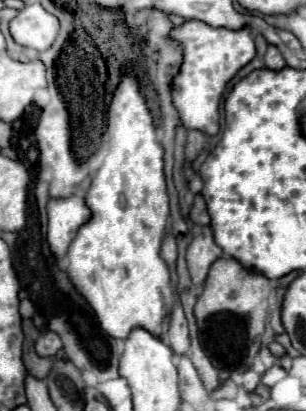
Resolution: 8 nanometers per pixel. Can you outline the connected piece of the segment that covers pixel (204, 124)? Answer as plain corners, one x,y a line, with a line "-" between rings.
187,21
171,35
179,45
185,47
181,71
173,81
173,105
177,107
187,129
199,129
207,135
215,135
219,131
220,100
227,83
255,57
251,31
247,27
241,31
231,31
225,27
213,29
201,21

